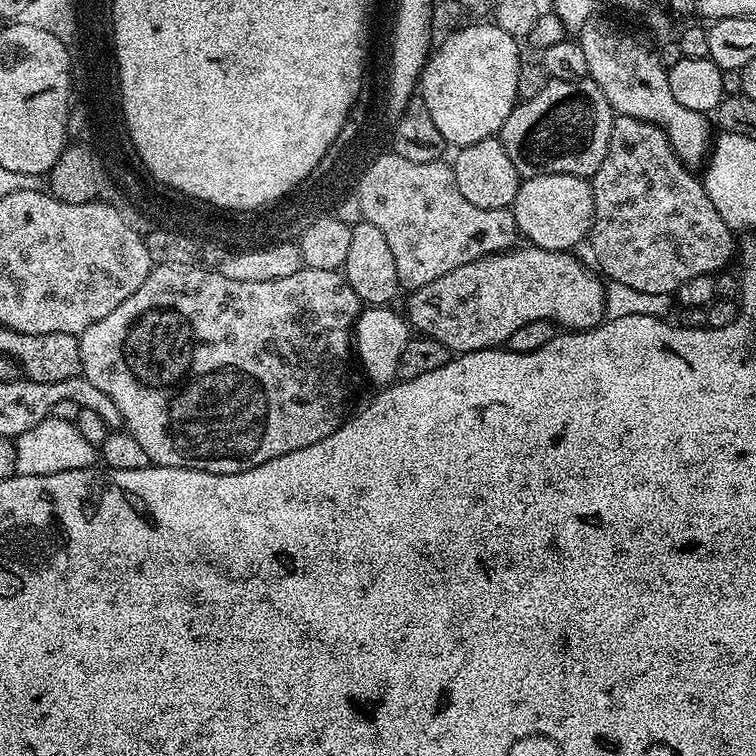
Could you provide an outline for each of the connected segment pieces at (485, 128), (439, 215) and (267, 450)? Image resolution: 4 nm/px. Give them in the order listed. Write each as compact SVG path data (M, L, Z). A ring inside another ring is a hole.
M468 22L450 32L446 42L434 49L424 63L418 79L418 98L430 110L438 134L442 134L445 145L456 144L457 149L474 142L491 140L499 133L512 109L516 107L518 70L522 63L517 37L506 34L495 22Z
M445 162L441 166L438 180L440 204L436 206L434 214L426 216L424 224L420 222L420 226L404 220L408 228L400 224L390 234L390 248L394 248L394 266L398 269L398 282L404 290L426 286L434 282L434 278L442 278L442 274L450 274L450 270L466 266L466 262L493 256L496 252L506 252L518 244L518 229L511 208L482 210L482 206L466 202L454 182L451 163Z
M172 262L153 267L146 282L142 282L142 286L138 286L138 290L134 290L122 306L110 310L106 318L98 318L94 326L79 333L81 373L114 402L118 414L122 414L124 428L142 445L142 450L146 450L149 461L161 468L189 468L225 476L262 466L262 462L270 462L270 458L278 458L282 454L302 450L302 446L314 446L314 442L322 442L322 438L330 438L330 434L344 423L349 411L348 388L344 379L348 376L348 356L350 360L354 352L356 320L362 311L362 301L341 273L303 267L298 274L274 278L274 282L238 282L235 278L226 278L218 270L175 267L178 266Z

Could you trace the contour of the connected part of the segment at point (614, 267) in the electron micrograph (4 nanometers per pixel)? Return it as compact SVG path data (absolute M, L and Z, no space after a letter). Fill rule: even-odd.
M617 115L613 119L606 158L602 158L598 170L590 177L592 197L594 198L594 214L592 215L592 229L588 231L586 237L587 243L592 243L592 256L596 259L597 264L595 264L595 267L608 280L622 282L626 286L631 286L633 290L642 290L646 294L676 294L679 288L684 286L688 280L699 275L712 276L729 267L728 259L731 256L733 259L734 256L734 240L732 244L733 229L729 228L722 218L722 214L718 214L718 210L714 210L714 202L710 202L703 183L697 177L695 180L688 172L691 171L677 160L675 152L673 152L672 147L669 146L664 138L664 133L655 124L650 123L648 120L639 120L638 118L621 115Z

